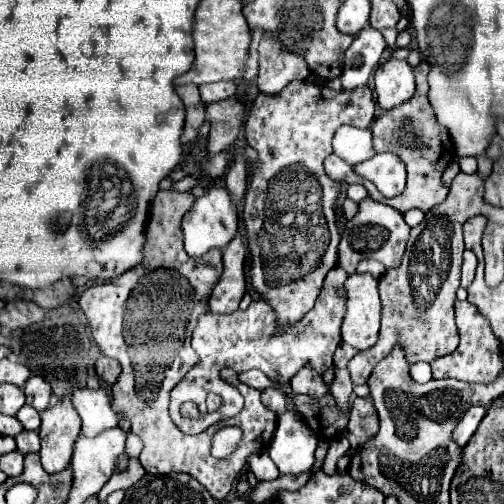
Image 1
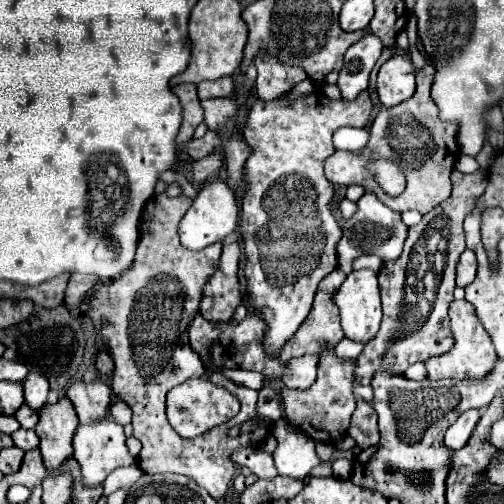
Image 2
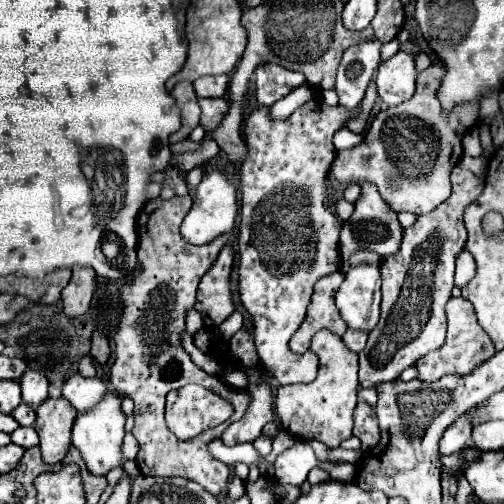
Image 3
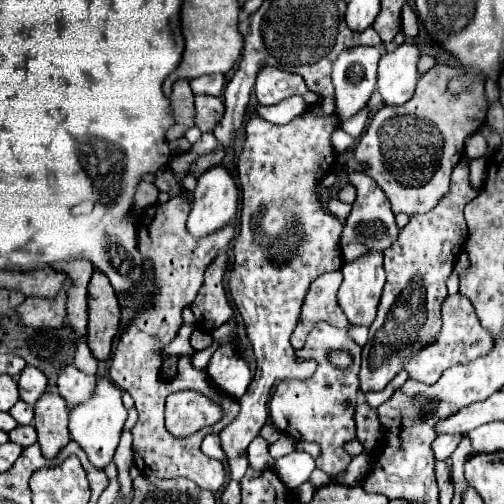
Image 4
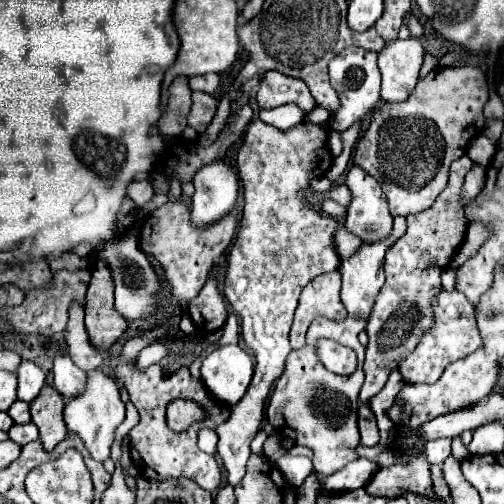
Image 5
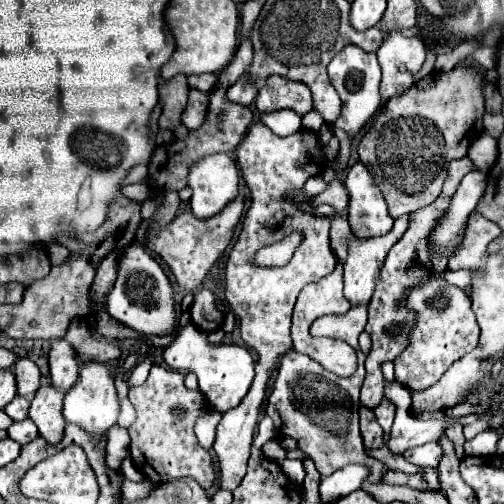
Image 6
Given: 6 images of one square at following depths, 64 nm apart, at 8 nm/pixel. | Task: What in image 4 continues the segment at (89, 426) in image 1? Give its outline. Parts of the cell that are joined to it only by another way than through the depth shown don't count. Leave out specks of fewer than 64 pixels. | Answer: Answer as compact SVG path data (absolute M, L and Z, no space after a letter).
M64 364L60 368L56 382L60 396L68 402L68 406L76 406L88 400L94 390L94 384L96 384L96 376L88 376L78 368L74 368L72 364Z

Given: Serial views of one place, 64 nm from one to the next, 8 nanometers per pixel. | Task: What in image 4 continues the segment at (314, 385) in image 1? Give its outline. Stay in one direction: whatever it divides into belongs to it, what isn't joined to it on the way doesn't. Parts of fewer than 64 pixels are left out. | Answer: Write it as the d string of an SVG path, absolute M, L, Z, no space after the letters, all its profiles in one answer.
M312 106L302 116L294 118L286 126L274 126L260 116L250 118L246 124L244 148L238 156L238 180L242 188L242 216L240 216L240 236L234 242L234 262L228 278L228 290L236 304L236 310L242 314L246 336L252 344L256 356L256 374L248 392L240 398L238 416L220 432L220 444L226 454L230 468L230 478L240 480L249 466L246 458L248 444L258 436L260 428L268 420L268 396L276 380L284 378L308 378L316 364L294 364L294 348L290 346L290 334L298 322L300 306L304 302L306 290L312 280L326 272L334 272L342 266L340 262L340 234L342 222L326 212L318 200L318 182L332 170L336 154L330 144L330 136L338 126L336 114L322 116L320 106Z

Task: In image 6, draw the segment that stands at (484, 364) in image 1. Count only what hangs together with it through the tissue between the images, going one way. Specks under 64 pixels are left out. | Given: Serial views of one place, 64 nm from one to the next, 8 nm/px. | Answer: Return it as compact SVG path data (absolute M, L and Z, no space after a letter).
M438 276L412 290L406 308L414 314L414 324L408 334L408 346L394 360L394 380L412 392L422 392L436 384L456 360L476 348L480 328L470 308L470 298Z

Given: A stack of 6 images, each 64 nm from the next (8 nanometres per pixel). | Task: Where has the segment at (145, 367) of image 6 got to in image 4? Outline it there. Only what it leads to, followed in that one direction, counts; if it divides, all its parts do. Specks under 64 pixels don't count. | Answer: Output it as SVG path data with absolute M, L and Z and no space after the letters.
M183 323L177 336L162 350L162 354L164 356L187 355L193 357L196 350L190 345L189 338L195 329L196 327Z

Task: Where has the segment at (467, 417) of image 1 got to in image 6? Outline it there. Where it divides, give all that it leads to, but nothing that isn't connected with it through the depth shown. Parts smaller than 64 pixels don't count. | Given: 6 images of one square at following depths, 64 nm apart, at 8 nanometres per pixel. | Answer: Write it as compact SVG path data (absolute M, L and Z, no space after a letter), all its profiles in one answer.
M428 442L428 444L422 444L422 446L410 448L410 450L404 452L402 456L404 456L408 462L416 464L416 466L436 468L438 462L440 462L440 456L442 456L442 448L440 448L436 442Z

